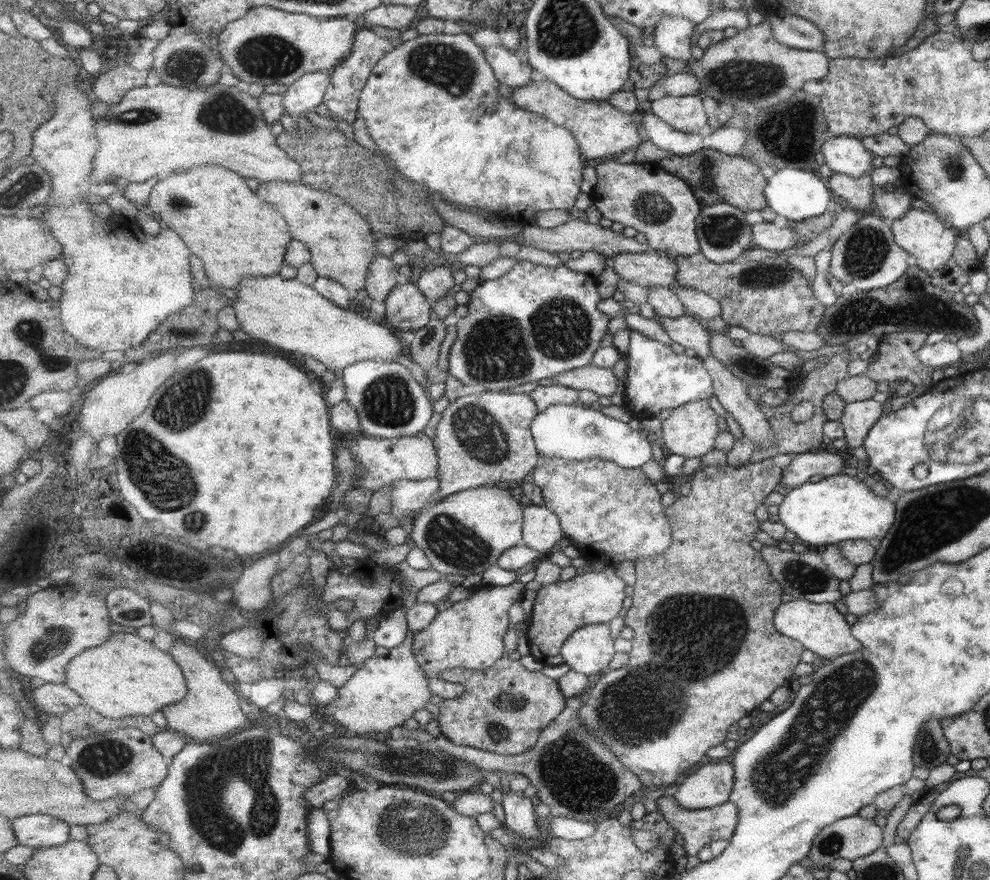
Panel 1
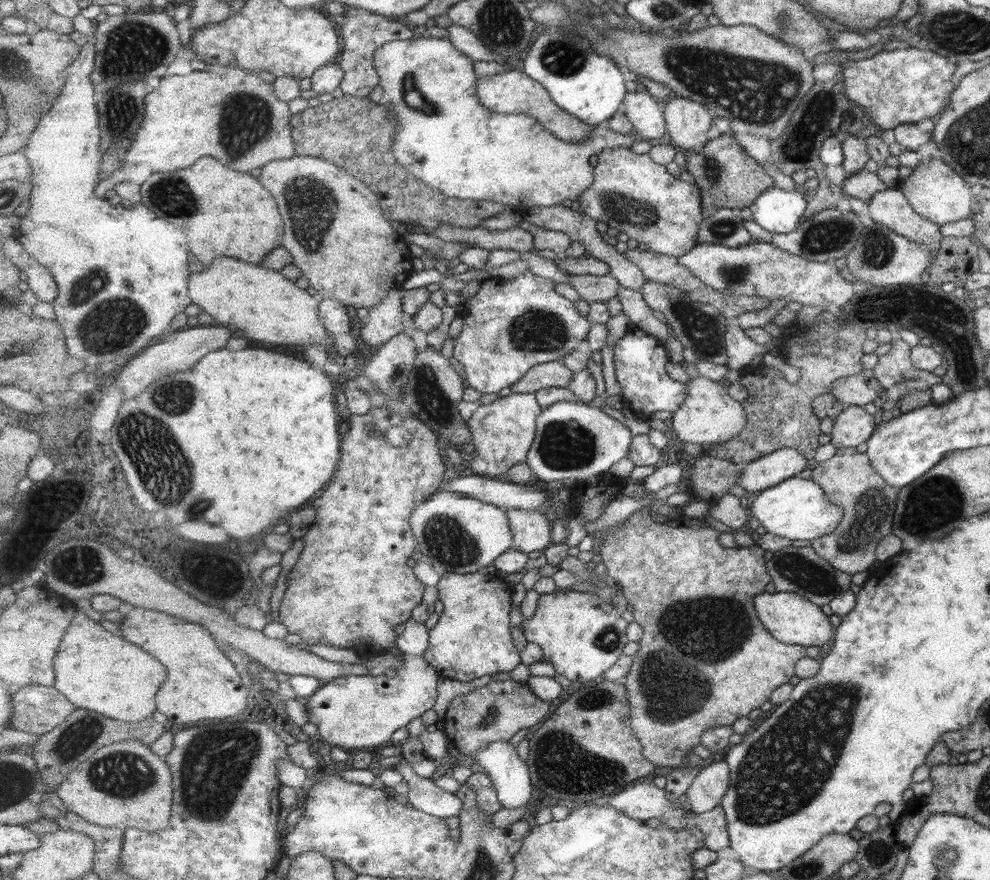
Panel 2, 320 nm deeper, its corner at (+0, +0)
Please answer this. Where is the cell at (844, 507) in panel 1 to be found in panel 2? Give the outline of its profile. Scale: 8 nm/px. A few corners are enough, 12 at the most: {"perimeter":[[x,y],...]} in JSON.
{"perimeter":[[787,478],[759,492],[749,515],[769,534],[813,540],[841,509],[818,484]]}

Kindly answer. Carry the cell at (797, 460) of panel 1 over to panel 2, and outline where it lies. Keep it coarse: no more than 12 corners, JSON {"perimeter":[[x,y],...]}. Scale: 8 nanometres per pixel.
{"perimeter":[[781,448],[751,461],[738,485],[761,492],[798,477],[806,458]]}

